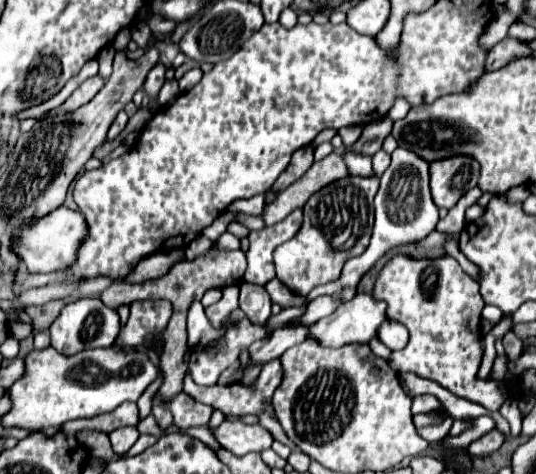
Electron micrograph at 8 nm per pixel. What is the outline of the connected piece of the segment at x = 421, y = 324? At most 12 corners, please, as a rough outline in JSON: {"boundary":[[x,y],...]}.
{"boundary":[[396,254],[372,296],[410,332],[388,360],[500,410],[476,378],[480,286],[452,256]]}

